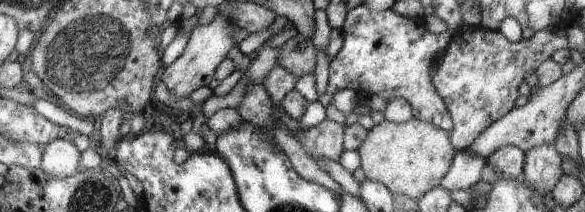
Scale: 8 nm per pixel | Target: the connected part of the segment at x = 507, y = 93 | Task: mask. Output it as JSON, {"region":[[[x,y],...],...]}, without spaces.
{"region":[[[467,25],[459,28],[451,38],[450,46],[445,48],[443,60],[433,78],[434,86],[446,102],[454,122],[450,142],[455,151],[465,151],[487,128],[514,110],[515,100],[519,96],[517,86],[525,81],[525,74],[547,61],[553,50],[568,46],[565,30],[559,28],[543,29],[534,37],[517,43],[509,42],[499,30]]]}

